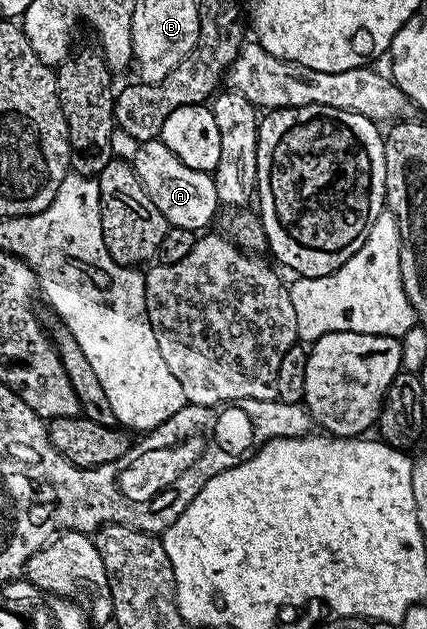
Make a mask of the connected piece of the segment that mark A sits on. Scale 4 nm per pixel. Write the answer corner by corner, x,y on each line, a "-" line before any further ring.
159,140
142,142
135,148
137,149
136,155
131,155
130,158
134,172
138,176
142,188
150,196
150,200
154,200
154,208
158,208
158,212
162,212
162,216
168,221
169,227
176,226
200,232
208,228
203,228
203,226
208,226
211,222
213,225
214,219
218,214
220,201
216,191
215,177
209,171
186,168
186,164
182,164
182,160
178,160
178,156
174,156
174,152
170,152
170,148
166,148
166,144

